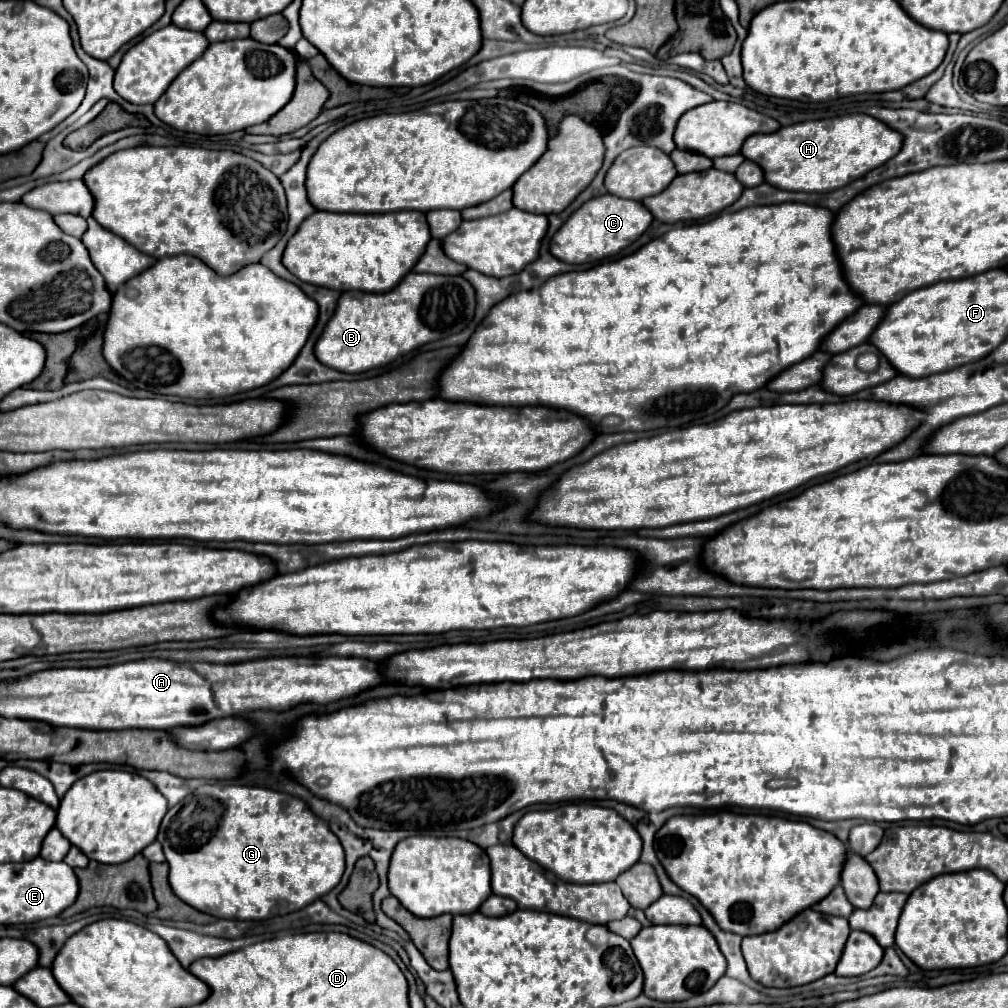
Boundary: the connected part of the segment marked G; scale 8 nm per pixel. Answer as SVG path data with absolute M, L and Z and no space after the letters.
M220 784L200 786L190 796L186 796L186 800L178 802L176 806L172 806L166 812L162 826L160 826L158 842L162 844L164 854L166 854L166 862L170 866L170 886L172 886L174 894L200 912L214 914L218 918L228 918L228 920L266 920L266 918L296 912L296 910L308 906L310 902L322 898L326 892L330 892L344 874L344 848L342 848L340 840L330 832L330 828L326 828L326 822L322 818L314 816L310 812L310 808L300 798L294 798L294 796L288 796L282 792L274 792L268 788L220 786Z

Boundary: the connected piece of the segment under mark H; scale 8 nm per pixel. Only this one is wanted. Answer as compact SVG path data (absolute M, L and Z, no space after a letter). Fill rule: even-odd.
M844 114L784 126L772 134L754 134L746 138L742 156L754 160L764 170L766 182L776 188L794 192L828 192L886 164L886 160L900 152L902 142L904 136L900 132L868 114Z

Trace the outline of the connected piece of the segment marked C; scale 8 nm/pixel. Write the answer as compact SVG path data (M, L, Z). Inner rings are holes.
M604 194L604 196L592 198L586 204L582 204L568 218L568 222L552 236L550 252L558 260L568 262L568 264L600 262L600 260L616 256L622 248L626 248L634 240L638 240L648 230L652 220L654 220L654 216L646 210L646 206L642 202L624 200L614 194Z

